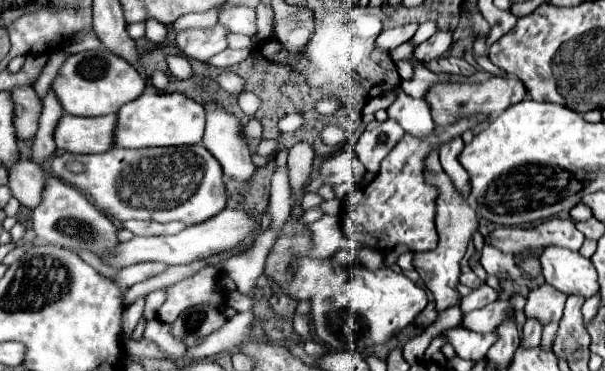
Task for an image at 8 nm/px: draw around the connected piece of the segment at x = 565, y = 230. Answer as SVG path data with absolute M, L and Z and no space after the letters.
M553 217L535 229L521 227L497 227L489 235L485 235L485 243L493 245L503 253L521 255L531 249L543 249L547 245L559 245L573 251L579 251L585 237L575 229L571 219Z

